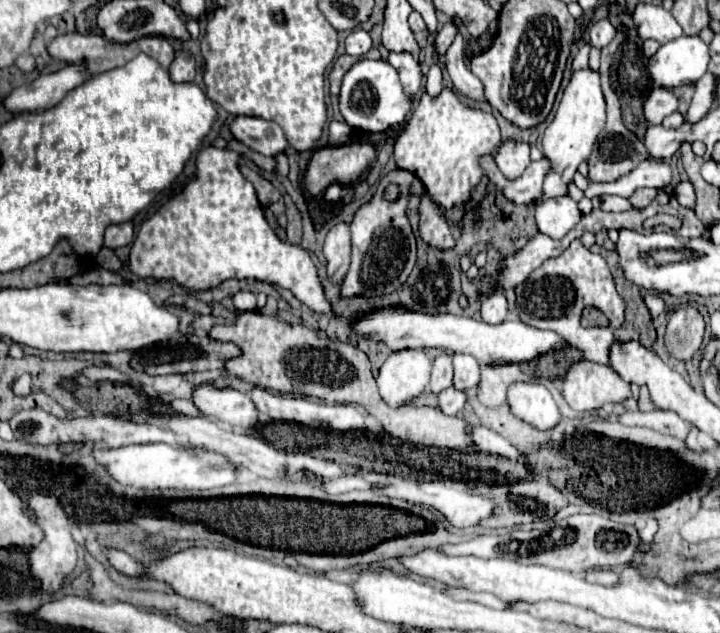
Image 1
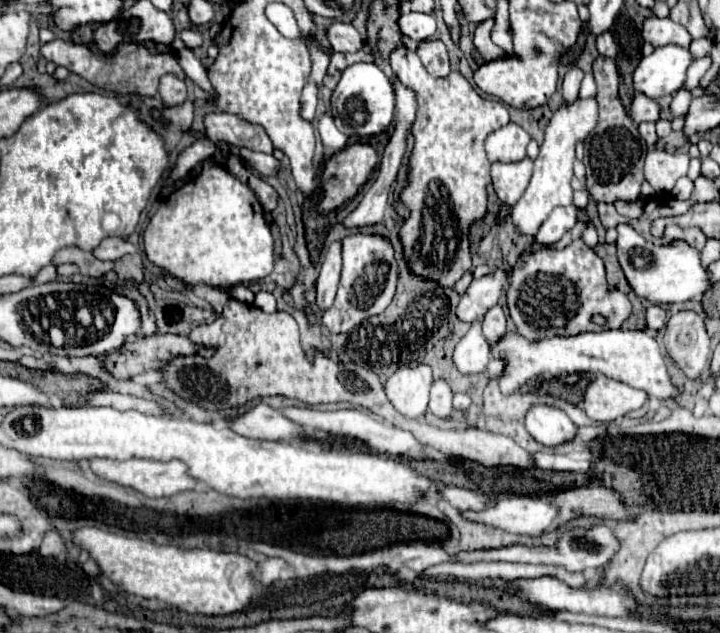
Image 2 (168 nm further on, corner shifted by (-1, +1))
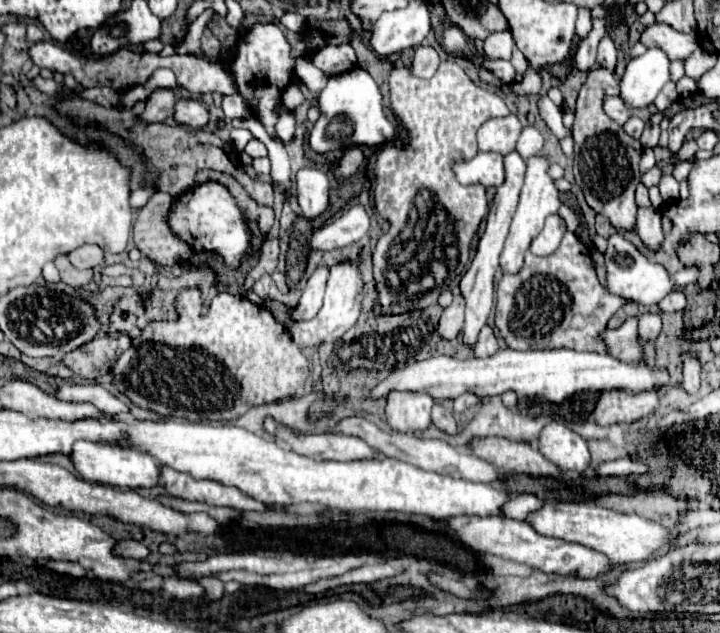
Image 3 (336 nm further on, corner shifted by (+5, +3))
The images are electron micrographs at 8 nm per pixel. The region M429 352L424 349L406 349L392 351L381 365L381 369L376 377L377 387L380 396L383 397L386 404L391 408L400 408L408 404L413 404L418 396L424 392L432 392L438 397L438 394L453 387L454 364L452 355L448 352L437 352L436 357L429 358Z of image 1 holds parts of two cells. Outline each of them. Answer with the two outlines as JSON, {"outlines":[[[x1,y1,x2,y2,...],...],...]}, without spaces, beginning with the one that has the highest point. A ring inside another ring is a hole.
{"outlines":[[[406,349,392,351,381,365,381,369,376,377,377,387,380,396,391,408,400,408,408,404,413,404,418,396,430,391,430,374,432,370,432,356,427,356,429,352,424,349]],[[437,352,437,360,434,356,430,374,430,392,438,397,438,394,453,387,454,364,452,355,448,352]]]}

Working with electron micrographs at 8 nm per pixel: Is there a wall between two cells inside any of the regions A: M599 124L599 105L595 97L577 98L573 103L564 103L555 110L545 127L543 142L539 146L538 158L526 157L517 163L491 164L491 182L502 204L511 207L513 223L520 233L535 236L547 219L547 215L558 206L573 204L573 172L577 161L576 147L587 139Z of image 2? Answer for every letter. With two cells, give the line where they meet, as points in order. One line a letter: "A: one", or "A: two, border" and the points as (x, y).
A: two, border (533, 160), (529, 182), (519, 199), (511, 207)

